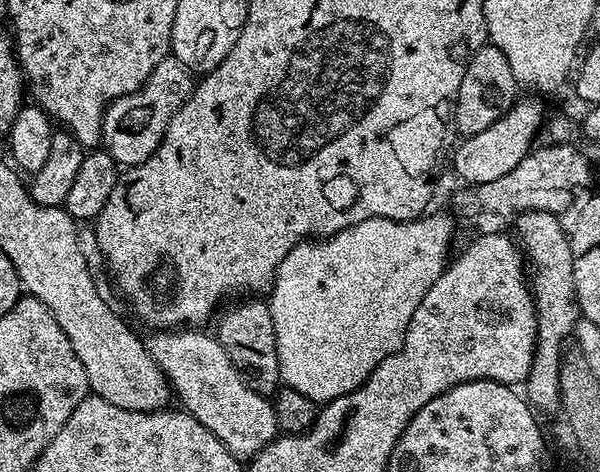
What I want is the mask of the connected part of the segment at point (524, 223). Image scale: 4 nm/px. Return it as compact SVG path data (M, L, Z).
M543 211L519 213L515 218L517 224L515 241L522 254L527 255L531 262L531 292L533 306L537 309L537 342L531 359L531 371L523 382L523 393L530 406L538 410L553 408L556 410L560 406L561 358L567 352L565 340L570 340L574 336L579 318L573 278L573 248L569 242L566 226L565 229L561 226L561 220L558 214Z

